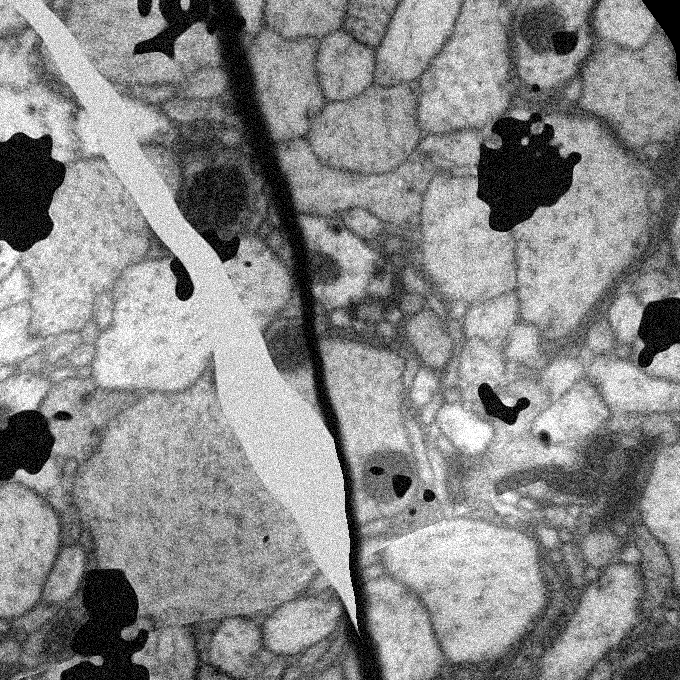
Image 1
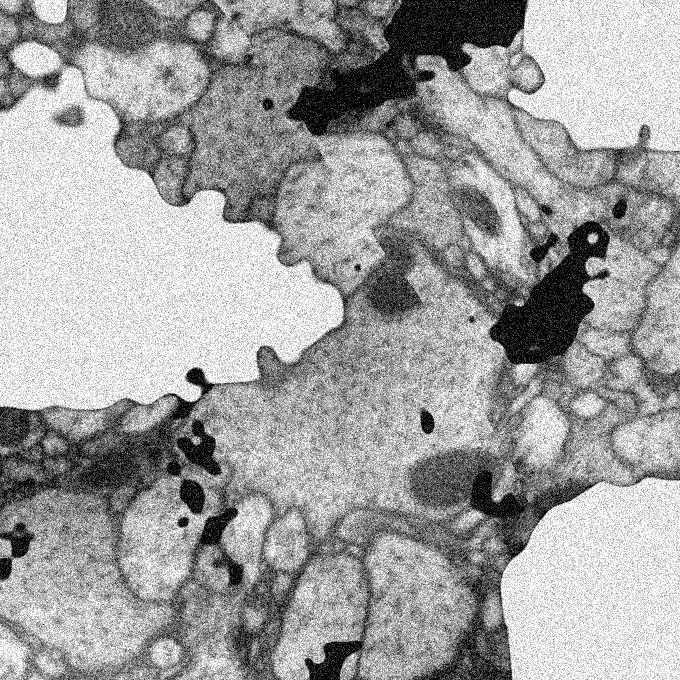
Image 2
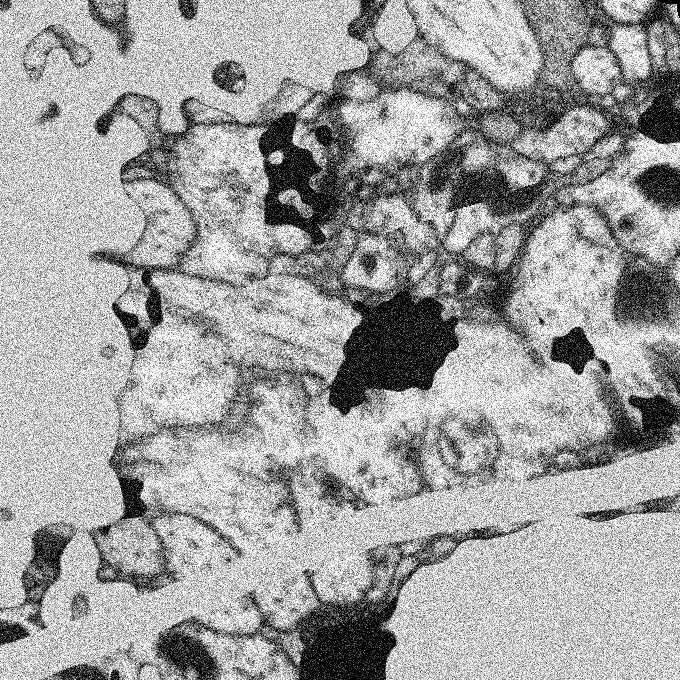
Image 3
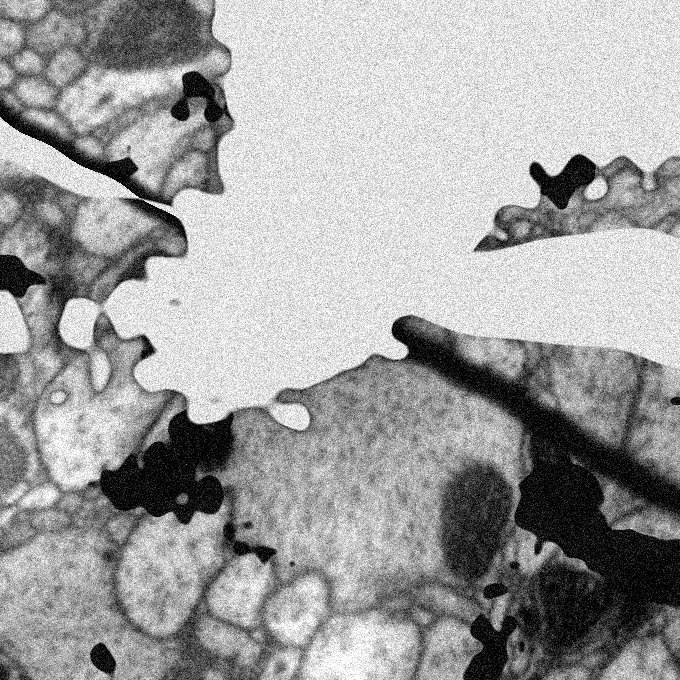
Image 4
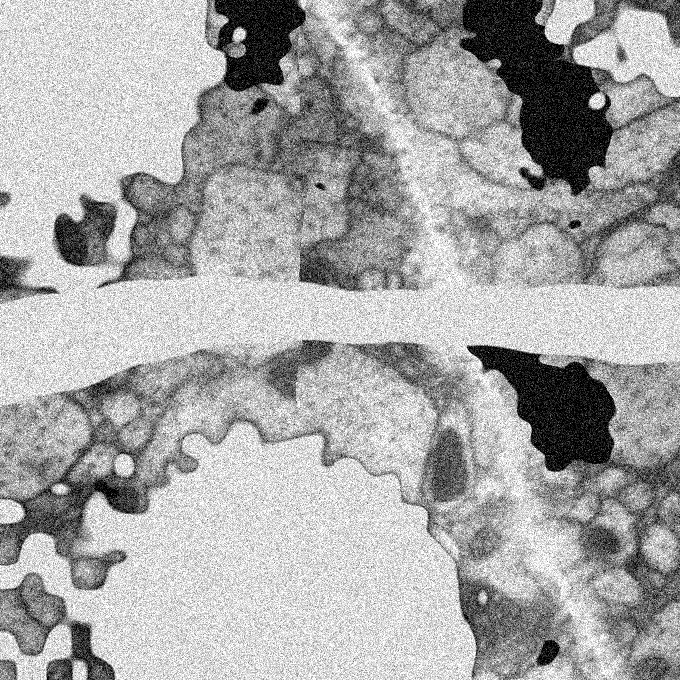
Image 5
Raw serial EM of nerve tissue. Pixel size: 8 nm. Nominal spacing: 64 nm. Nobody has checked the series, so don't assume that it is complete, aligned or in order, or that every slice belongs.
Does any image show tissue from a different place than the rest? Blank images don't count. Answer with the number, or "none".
3

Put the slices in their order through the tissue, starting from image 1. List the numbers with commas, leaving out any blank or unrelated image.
1, 2, 4, 5

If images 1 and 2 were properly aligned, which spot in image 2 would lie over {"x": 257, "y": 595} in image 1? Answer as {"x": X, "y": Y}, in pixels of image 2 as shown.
{"x": 313, "y": 494}

